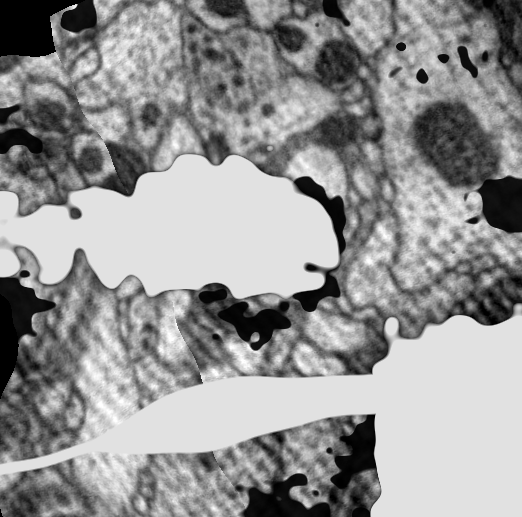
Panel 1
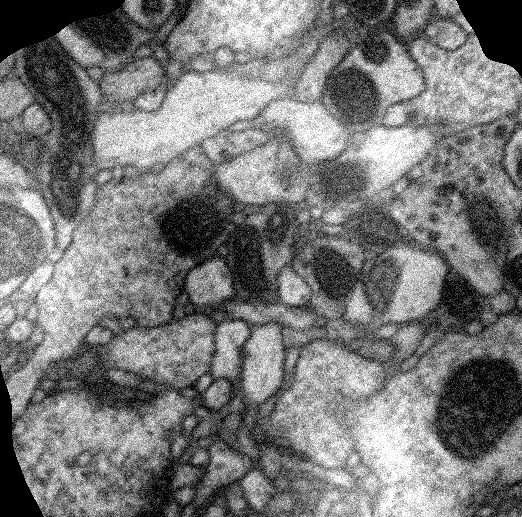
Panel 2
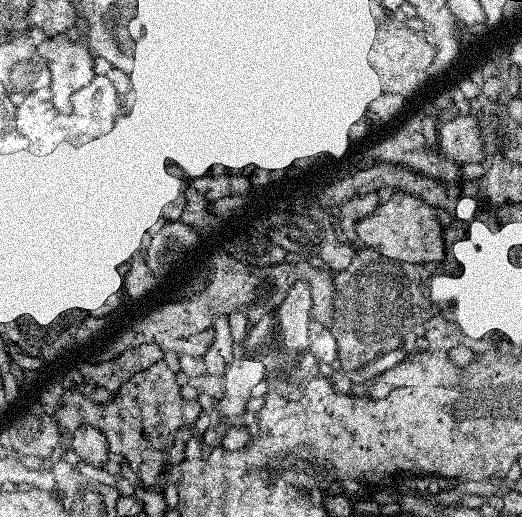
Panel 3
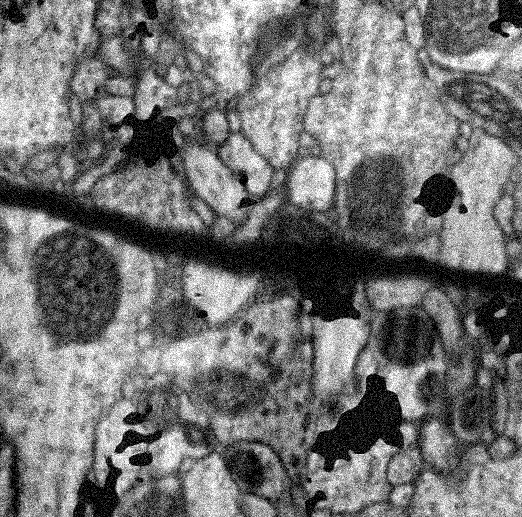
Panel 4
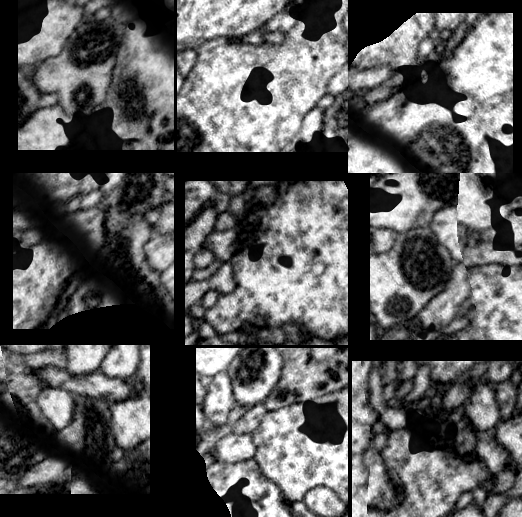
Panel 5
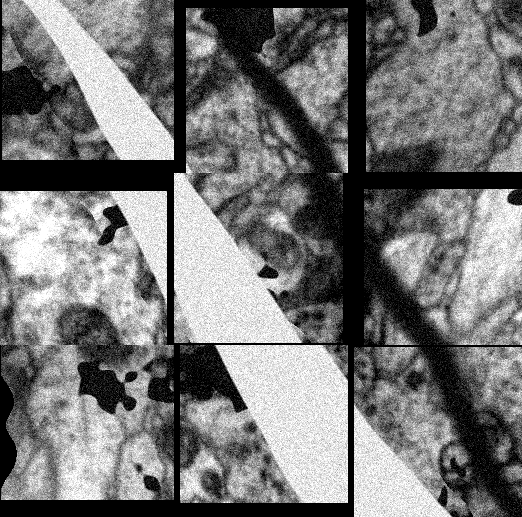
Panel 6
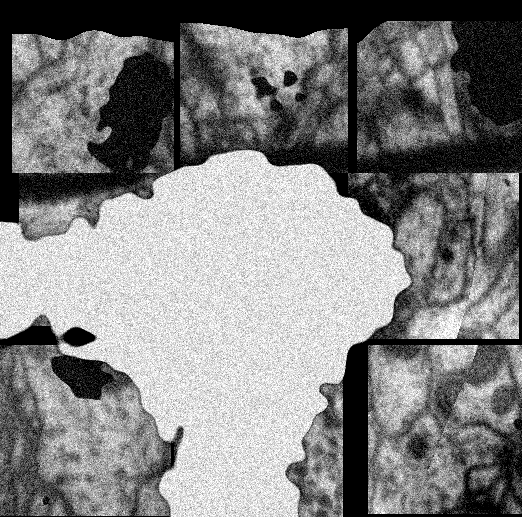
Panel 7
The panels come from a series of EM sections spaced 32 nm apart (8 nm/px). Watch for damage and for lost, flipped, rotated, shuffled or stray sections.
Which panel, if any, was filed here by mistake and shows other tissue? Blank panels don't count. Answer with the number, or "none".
3

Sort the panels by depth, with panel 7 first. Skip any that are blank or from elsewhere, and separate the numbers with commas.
7, 1, 6, 5, 2, 4

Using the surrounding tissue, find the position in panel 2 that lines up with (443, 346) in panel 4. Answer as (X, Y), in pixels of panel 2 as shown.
(340, 60)

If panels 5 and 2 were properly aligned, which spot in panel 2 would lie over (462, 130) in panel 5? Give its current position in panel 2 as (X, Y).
(445, 451)

